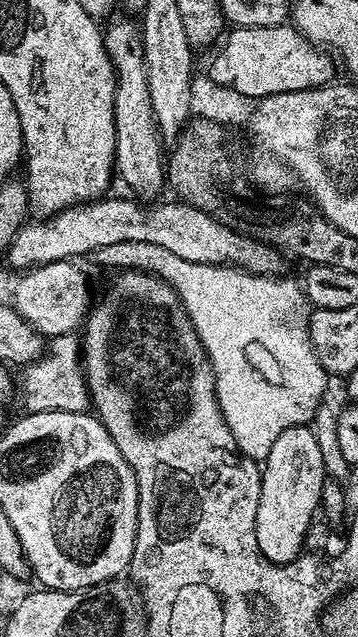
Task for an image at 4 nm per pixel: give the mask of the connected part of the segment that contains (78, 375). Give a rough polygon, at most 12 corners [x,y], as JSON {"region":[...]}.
{"region":[[53,337],[25,367],[31,411],[91,409],[82,342]]}

